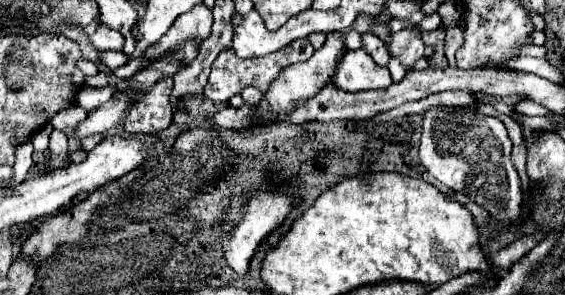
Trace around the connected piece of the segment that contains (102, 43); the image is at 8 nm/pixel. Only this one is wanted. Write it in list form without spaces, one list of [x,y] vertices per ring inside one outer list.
[[[103,23],[95,29],[93,35],[89,35],[89,41],[97,51],[123,51],[125,45],[125,37],[121,37],[121,33],[109,29],[109,25]]]

